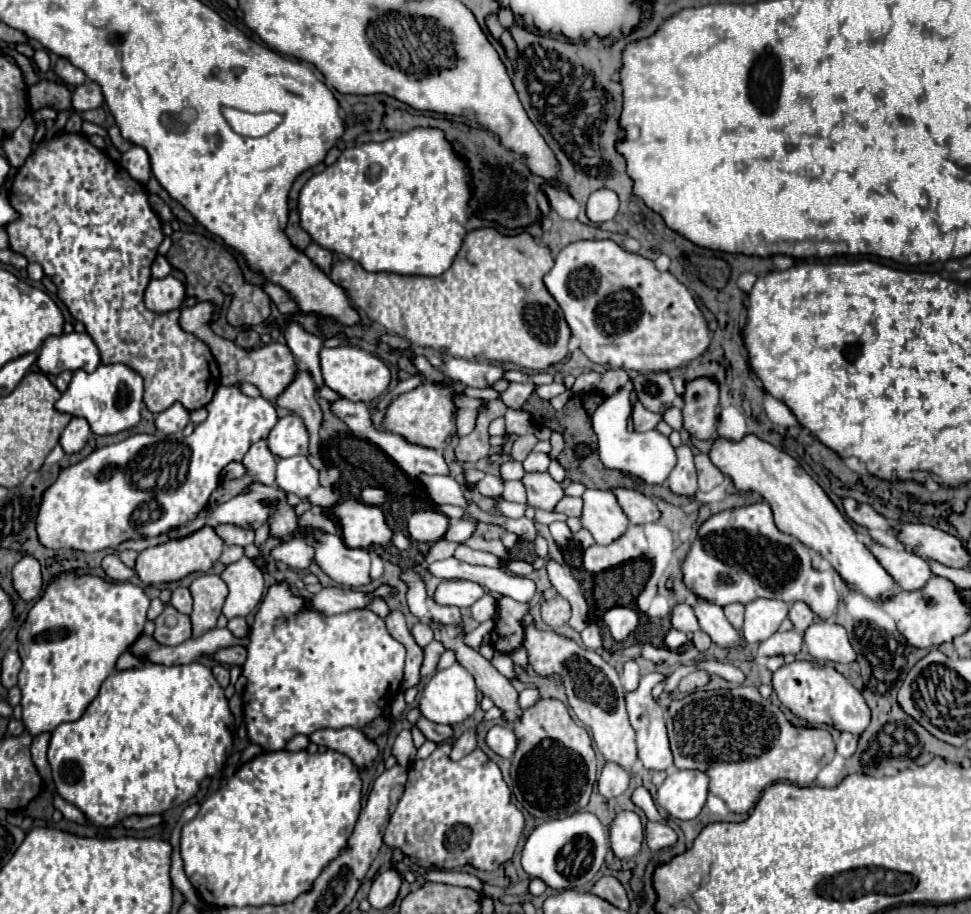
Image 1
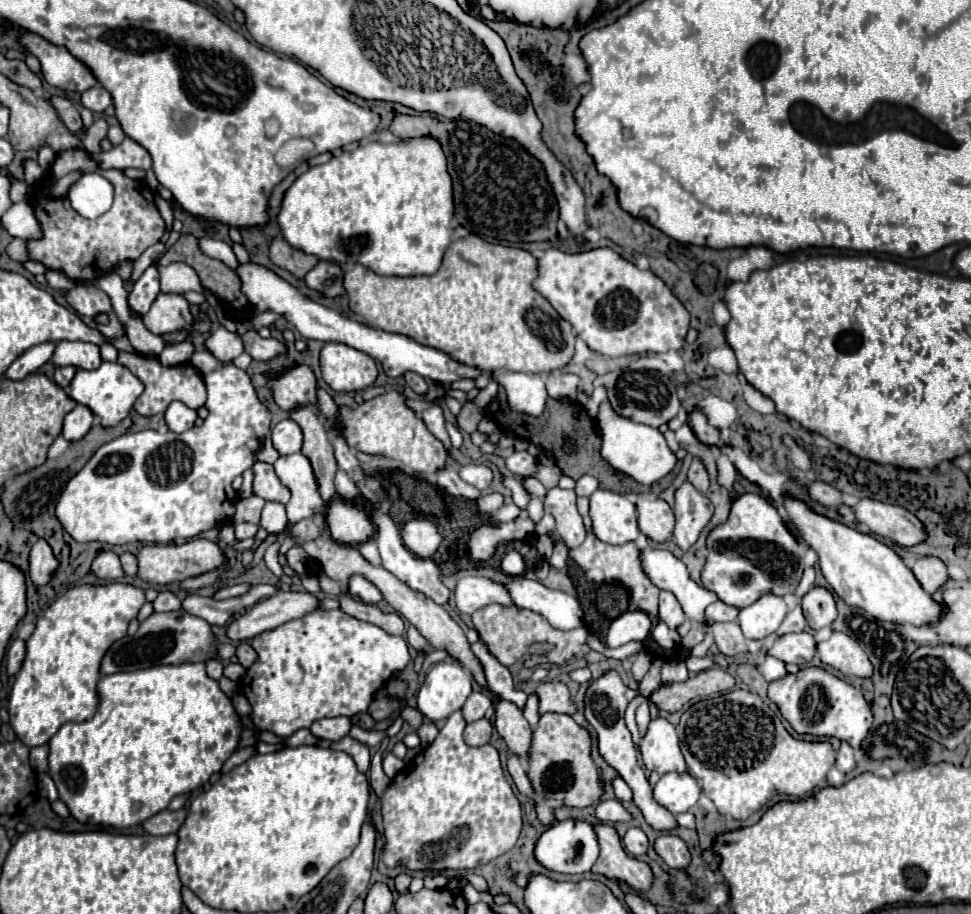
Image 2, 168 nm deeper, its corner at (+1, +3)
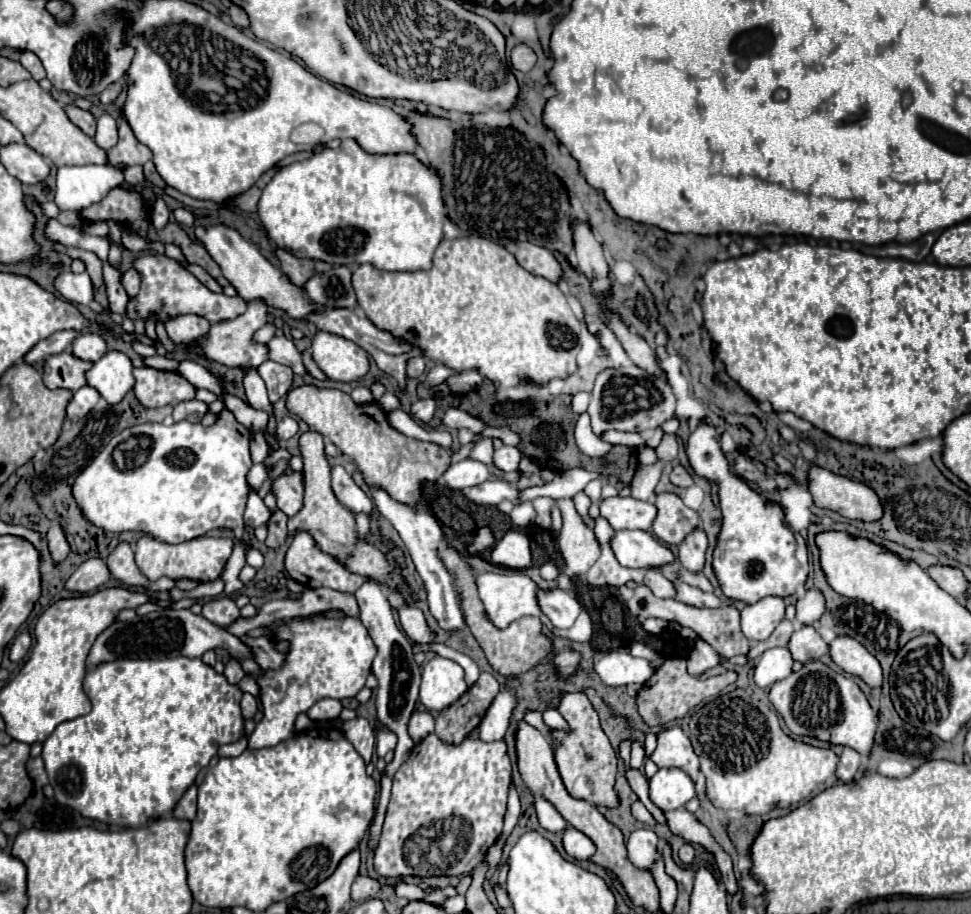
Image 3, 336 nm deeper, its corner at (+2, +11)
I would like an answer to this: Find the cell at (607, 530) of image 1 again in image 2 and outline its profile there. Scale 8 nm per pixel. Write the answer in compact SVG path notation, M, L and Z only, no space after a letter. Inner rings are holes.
M597 489L589 497L589 503L589 515L593 519L593 531L597 539L609 545L621 545L639 539L641 531L637 527L637 511L629 495Z

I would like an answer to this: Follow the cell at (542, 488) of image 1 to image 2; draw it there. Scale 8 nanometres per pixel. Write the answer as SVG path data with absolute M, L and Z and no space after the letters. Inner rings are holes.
M553 487L543 497L543 507L557 521L557 533L565 539L567 545L581 545L585 539L585 527L581 515L575 507L575 491Z

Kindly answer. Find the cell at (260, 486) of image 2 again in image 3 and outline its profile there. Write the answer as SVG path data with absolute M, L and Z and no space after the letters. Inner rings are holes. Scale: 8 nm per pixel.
M284 473L272 479L272 491L278 501L278 509L284 511L288 517L294 517L302 509L304 499L304 481L300 473Z

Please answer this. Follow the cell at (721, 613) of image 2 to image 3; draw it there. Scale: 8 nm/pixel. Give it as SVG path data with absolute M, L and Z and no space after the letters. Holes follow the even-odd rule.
M676 583L674 587L676 587L674 599L686 605L694 605L694 607L720 607L722 605L722 601L714 593L704 593L698 587L692 587L688 583Z

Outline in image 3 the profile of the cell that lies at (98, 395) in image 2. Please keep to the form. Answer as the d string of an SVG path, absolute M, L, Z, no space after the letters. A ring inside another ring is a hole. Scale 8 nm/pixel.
M108 351L100 361L86 373L88 385L98 389L100 395L110 403L122 401L122 397L134 387L132 361L122 351Z

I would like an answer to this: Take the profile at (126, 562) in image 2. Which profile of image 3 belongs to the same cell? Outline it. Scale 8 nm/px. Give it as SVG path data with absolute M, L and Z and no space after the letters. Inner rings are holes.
M118 543L118 547L104 559L106 561L106 567L110 571L110 575L124 583L126 587L142 587L146 591L152 591L152 593L158 593L158 591L168 591L174 587L174 581L170 579L162 579L158 583L150 583L142 573L140 569L136 567L134 563L134 551L128 543Z

